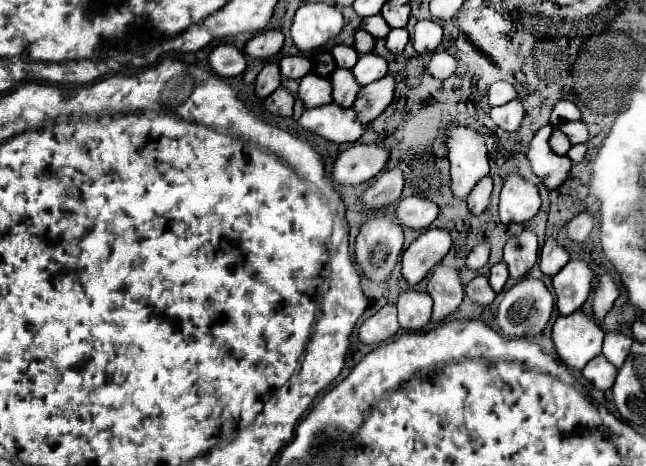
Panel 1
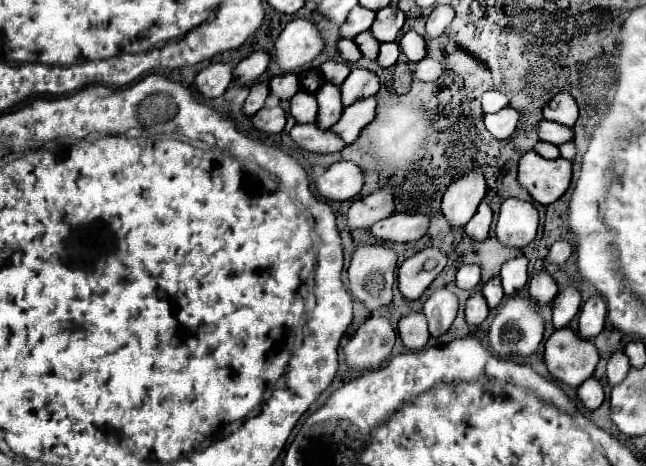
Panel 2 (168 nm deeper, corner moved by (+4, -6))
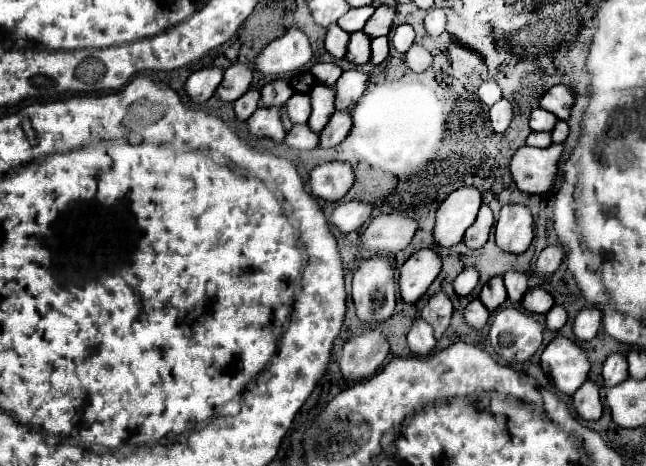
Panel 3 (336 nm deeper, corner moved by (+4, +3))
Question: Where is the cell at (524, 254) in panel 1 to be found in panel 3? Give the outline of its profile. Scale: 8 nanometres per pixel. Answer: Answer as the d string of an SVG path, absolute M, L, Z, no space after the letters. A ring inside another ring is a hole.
M510 270L504 274L504 286L508 290L508 298L512 302L518 302L524 296L524 292L528 290L528 274Z

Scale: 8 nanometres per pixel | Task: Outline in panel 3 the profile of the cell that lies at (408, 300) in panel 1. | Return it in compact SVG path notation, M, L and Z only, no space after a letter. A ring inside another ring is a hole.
M416 318L410 332L408 332L408 346L410 346L412 354L428 356L432 352L434 344L436 344L436 338L434 338L430 324L422 318Z

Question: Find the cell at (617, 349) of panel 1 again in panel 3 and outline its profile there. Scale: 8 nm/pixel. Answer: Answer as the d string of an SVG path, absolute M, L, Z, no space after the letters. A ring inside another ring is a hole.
M610 354L604 362L604 368L602 368L602 376L604 376L604 384L606 388L614 386L614 384L620 384L622 380L626 380L628 376L628 362L626 362L626 356L624 354Z

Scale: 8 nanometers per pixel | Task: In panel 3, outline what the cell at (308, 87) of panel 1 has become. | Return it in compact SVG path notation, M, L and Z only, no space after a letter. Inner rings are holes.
M294 92L292 98L286 102L286 110L288 116L294 124L304 124L308 122L310 116L310 96L302 94L302 92Z

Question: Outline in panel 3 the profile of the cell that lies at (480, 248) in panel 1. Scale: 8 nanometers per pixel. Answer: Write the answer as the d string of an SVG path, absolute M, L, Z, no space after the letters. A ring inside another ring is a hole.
M466 268L466 270L462 270L458 276L456 276L456 280L454 280L454 290L456 290L456 294L458 296L468 296L468 294L472 294L472 290L476 288L476 284L478 284L478 272L476 272L476 268Z

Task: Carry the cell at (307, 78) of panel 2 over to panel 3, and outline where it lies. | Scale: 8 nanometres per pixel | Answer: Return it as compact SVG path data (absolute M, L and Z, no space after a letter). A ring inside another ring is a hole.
M298 72L296 76L292 76L292 80L290 80L290 84L292 84L292 88L296 90L296 92L304 92L304 94L308 94L310 90L312 90L312 86L314 86L314 76L310 74L310 72Z

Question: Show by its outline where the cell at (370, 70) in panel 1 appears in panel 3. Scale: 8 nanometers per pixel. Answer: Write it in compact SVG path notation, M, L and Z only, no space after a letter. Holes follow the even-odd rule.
M348 70L338 78L336 90L336 110L352 110L366 90L368 74L362 70Z

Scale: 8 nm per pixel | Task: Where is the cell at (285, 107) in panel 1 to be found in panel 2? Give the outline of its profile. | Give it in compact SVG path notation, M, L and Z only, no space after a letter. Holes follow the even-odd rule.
M272 107L272 109L260 109L254 117L252 117L252 125L256 131L264 131L264 133L282 133L284 125L286 125L286 117L282 107Z

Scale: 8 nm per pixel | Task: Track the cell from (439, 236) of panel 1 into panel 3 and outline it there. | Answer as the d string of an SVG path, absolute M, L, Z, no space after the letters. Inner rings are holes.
M426 248L414 252L400 268L400 296L404 302L416 302L428 290L442 268L440 256Z

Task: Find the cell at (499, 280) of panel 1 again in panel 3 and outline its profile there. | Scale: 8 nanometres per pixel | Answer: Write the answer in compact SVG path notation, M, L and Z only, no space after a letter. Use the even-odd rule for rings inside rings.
M494 276L494 278L490 278L490 280L482 286L482 290L480 290L480 300L482 300L482 304L484 304L490 312L494 312L494 310L506 300L506 288L504 288L502 276Z

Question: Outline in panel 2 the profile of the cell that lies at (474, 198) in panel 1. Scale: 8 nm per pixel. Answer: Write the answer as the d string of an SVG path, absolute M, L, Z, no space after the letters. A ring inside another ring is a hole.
M482 201L476 215L468 221L464 231L466 231L466 235L470 239L484 241L488 237L488 233L490 233L490 223L492 223L492 209L490 209L490 205L486 201Z

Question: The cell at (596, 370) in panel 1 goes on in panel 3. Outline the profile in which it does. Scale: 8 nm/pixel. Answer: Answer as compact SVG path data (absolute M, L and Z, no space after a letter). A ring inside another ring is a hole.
M586 380L576 392L574 392L574 410L584 420L598 420L602 414L602 402L598 394L598 386L592 380Z

